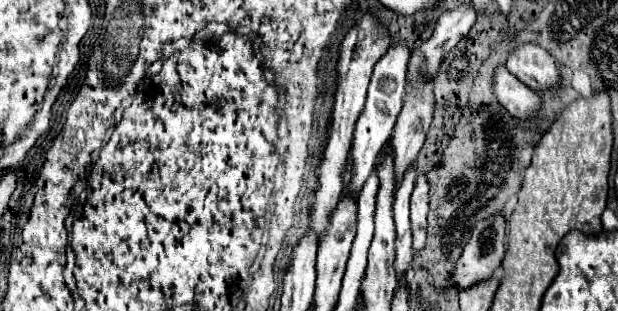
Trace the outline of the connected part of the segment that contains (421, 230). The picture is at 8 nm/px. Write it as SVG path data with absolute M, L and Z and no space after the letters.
M417 174L417 182L411 194L411 228L413 228L413 248L419 252L425 246L427 232L427 212L429 212L429 184L425 174Z

